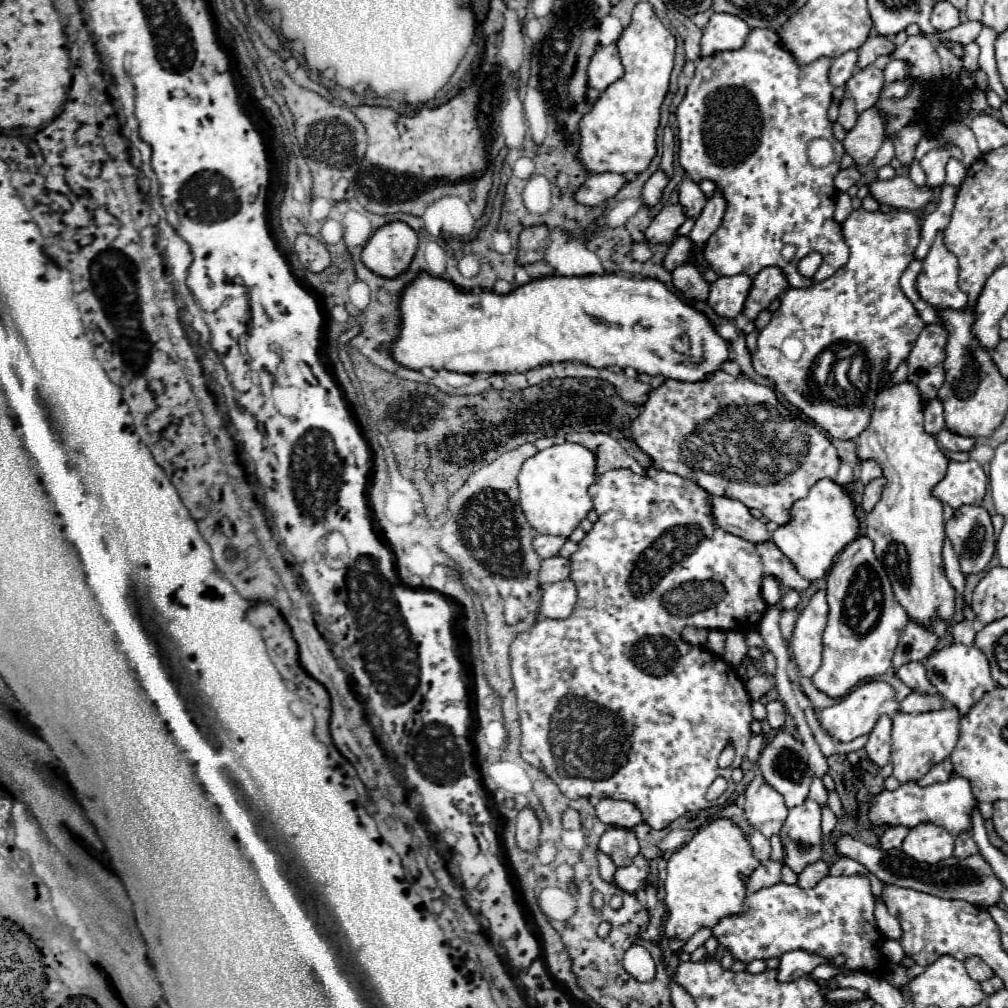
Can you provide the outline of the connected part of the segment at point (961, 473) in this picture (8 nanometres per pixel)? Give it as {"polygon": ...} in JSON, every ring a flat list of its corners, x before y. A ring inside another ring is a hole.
{"polygon":[[975,460,949,462,947,474,933,488,933,496,951,508,965,504,979,506,987,488,987,476]]}

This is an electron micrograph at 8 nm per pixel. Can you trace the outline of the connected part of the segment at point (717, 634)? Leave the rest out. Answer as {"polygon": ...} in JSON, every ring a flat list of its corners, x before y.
{"polygon":[[709,630,707,650,711,650,717,656,723,656,725,652,725,632,723,630]]}

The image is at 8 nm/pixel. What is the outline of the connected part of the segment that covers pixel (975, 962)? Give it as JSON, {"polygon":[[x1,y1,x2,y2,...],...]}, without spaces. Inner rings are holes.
{"polygon":[[971,956,971,958,967,958,965,960,965,968,967,968,967,972,969,972,969,976,973,978,973,980,977,980,977,982,983,982,983,980,989,980,995,972,979,958,979,956]]}

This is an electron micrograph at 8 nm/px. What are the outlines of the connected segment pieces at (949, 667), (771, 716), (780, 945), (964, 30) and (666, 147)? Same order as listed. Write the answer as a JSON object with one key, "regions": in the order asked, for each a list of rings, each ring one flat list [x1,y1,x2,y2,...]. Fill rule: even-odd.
{"regions":[[[951,644,951,646,937,650,929,658,925,658,923,664,927,666,927,676,931,678,937,692,959,710,961,718,969,714,969,710,983,698,983,694,991,692,997,686,997,682,991,678,991,670,989,670,989,662,985,654,979,652,977,648,967,648,963,644]],[[769,702,767,704,767,720,771,724,771,728,781,728,783,722,787,718,787,712,785,712,785,706,781,702]],[[853,874,853,876,825,876,821,882,817,882,815,888,803,890,795,884,773,884,769,888,761,888,745,898,747,910,743,914,731,914,721,918,711,930,713,936,719,940,719,946,725,952,731,952,733,960,737,962,753,962,753,960,769,960,779,954,785,954,789,950,809,950,817,956,823,956,829,966,841,968,833,964,835,956,845,958,843,970,859,970,869,972,875,976,881,976,887,970,887,964,881,954,883,936,877,928,877,920,873,916,875,912,875,896,871,892,869,876,865,874]],[[965,22,965,24,959,24,955,30,933,32,933,34,923,34,923,36,927,36,931,42,933,40,957,40,961,44,969,44,977,38,979,30,981,30,981,22]],[[669,126,663,128,663,152,661,152,661,170,667,176,673,176,673,158,675,158,675,138]]]}

